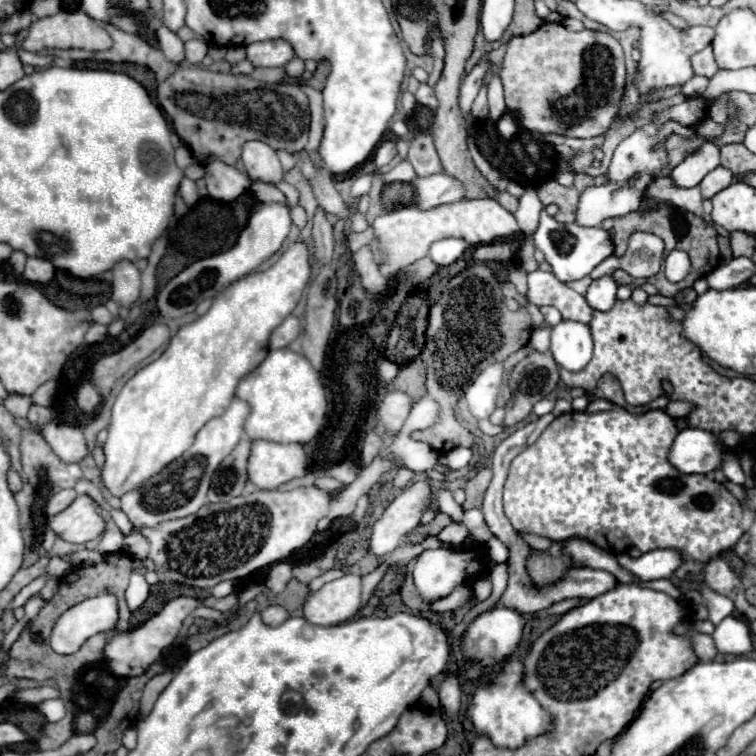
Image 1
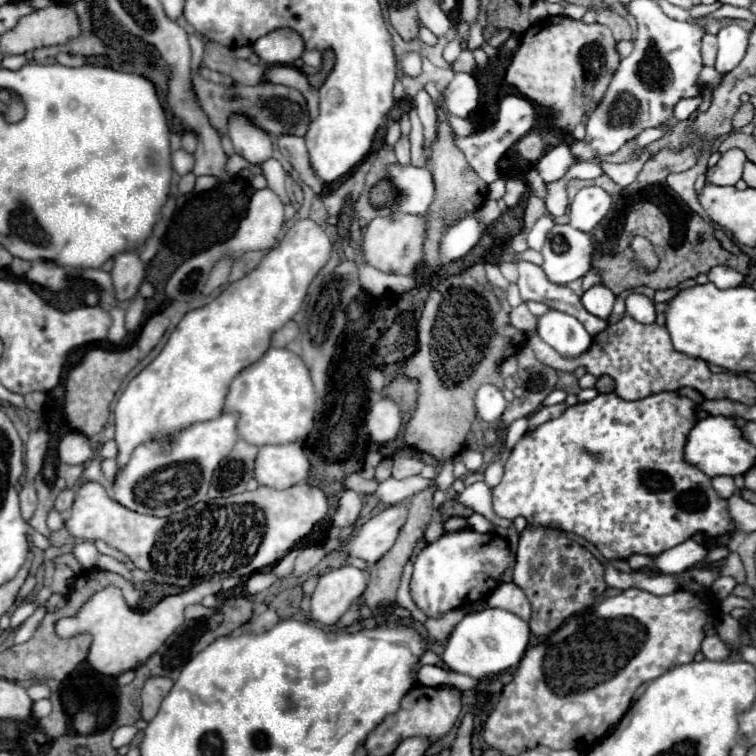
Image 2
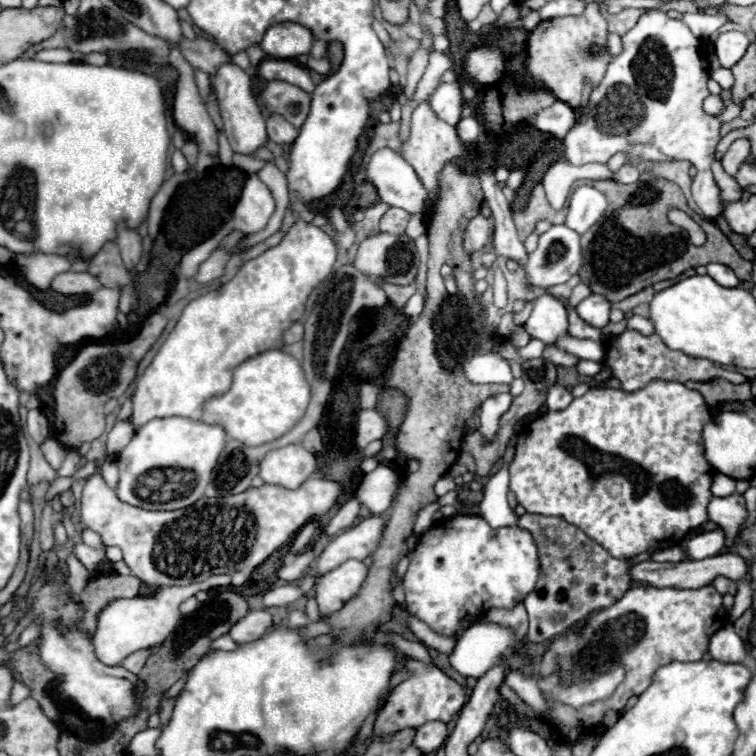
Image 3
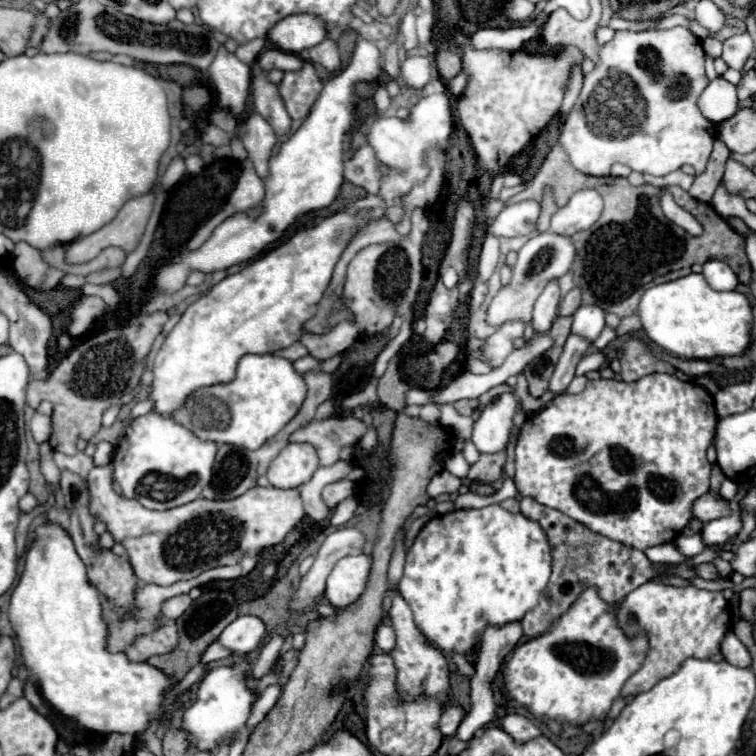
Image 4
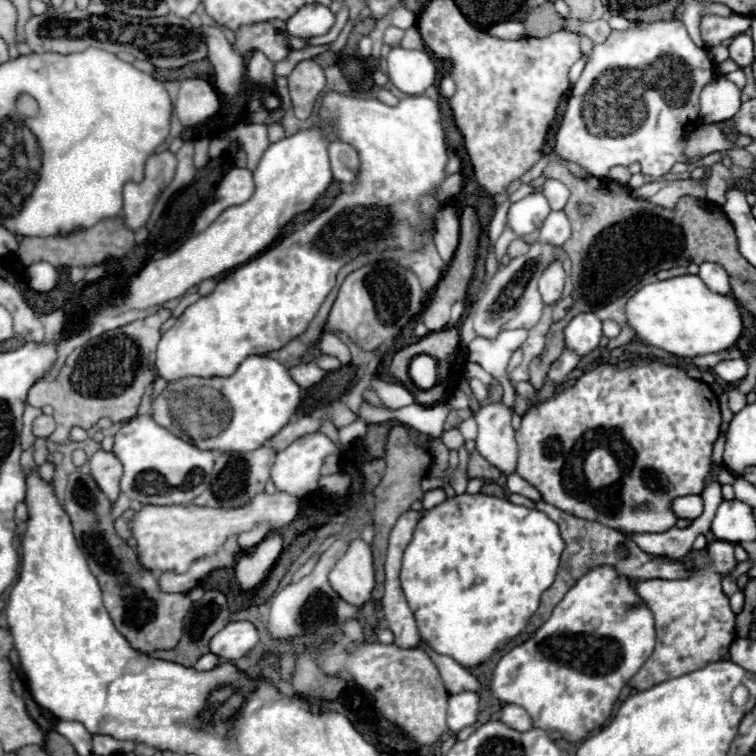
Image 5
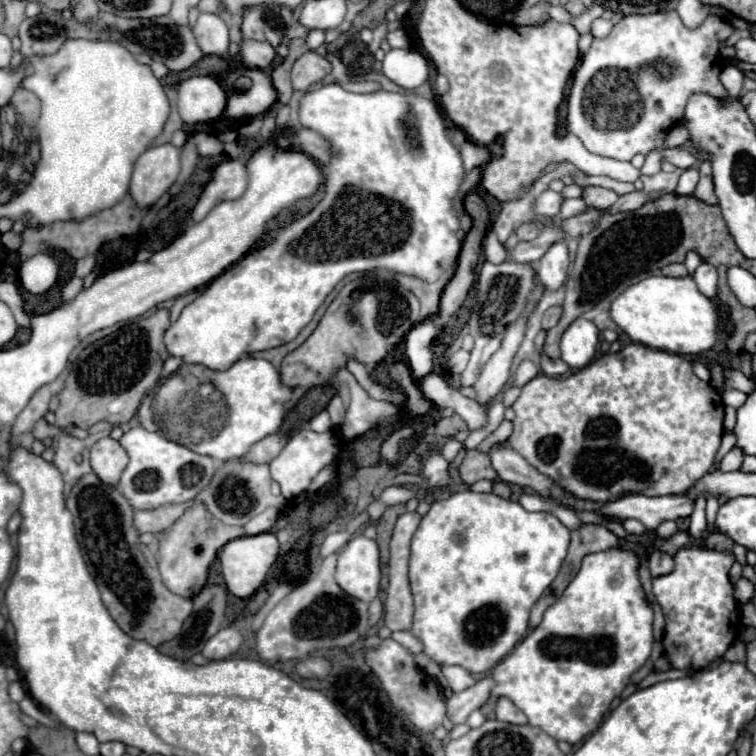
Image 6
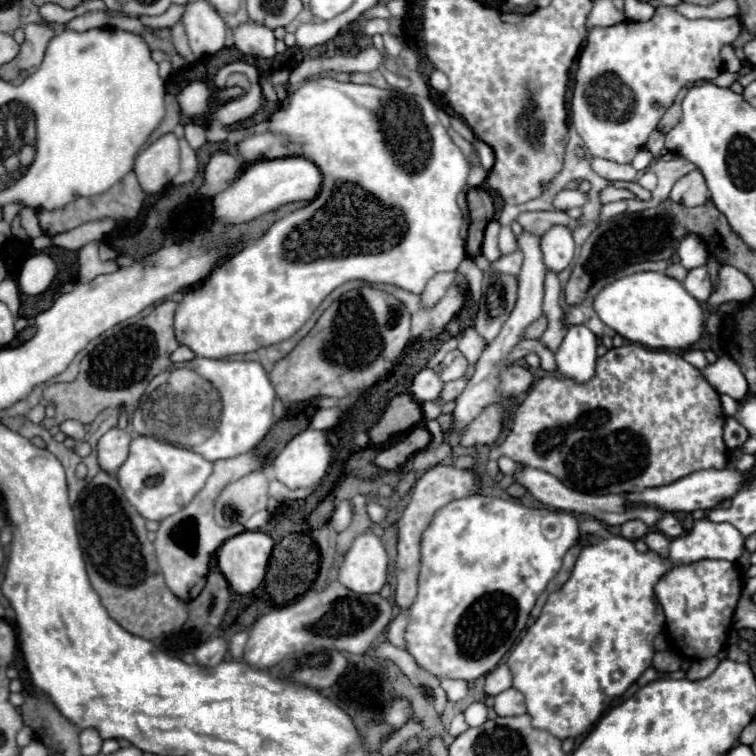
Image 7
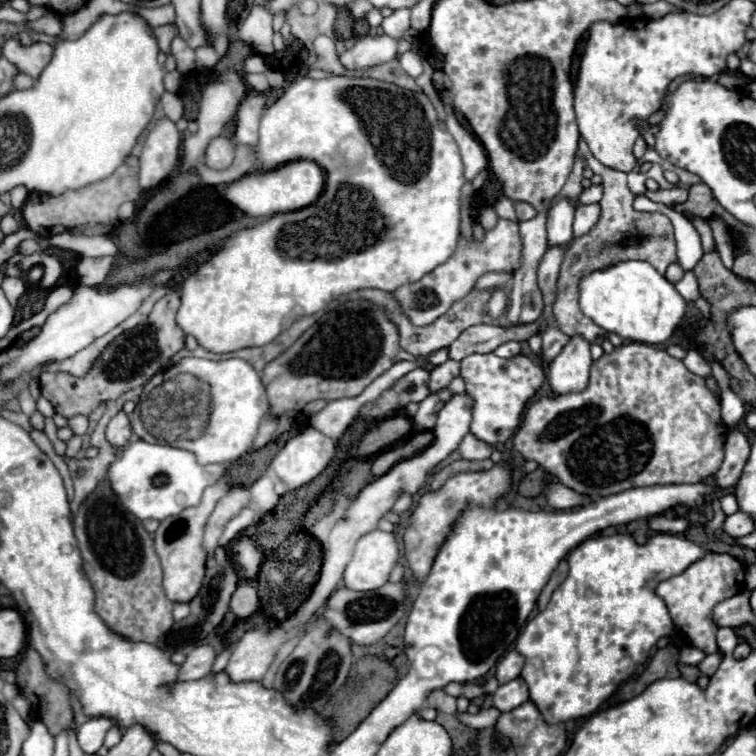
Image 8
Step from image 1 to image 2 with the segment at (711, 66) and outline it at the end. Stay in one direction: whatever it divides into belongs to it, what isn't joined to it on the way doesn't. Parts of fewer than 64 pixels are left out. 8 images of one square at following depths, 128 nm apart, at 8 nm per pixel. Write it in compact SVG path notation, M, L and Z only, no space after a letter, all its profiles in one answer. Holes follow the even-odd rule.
M706 34L702 38L702 58L704 58L704 66L714 66L714 60L716 60L716 36Z

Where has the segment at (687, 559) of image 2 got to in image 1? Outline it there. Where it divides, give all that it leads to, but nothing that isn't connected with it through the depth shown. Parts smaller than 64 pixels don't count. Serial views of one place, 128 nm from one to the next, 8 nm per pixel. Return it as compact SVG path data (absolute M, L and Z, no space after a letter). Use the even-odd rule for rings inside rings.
M658 548L642 554L640 558L620 554L618 562L622 568L636 574L640 580L658 580L670 578L674 574L674 570L682 564L682 554L674 548Z

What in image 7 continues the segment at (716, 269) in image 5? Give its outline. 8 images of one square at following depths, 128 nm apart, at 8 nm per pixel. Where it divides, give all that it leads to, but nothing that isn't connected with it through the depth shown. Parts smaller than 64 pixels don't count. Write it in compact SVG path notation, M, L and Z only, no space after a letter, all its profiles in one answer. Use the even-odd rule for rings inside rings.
M700 266L688 272L686 280L684 280L684 288L690 296L694 296L700 304L704 304L708 300L708 296L712 294L712 282L708 278L708 268Z

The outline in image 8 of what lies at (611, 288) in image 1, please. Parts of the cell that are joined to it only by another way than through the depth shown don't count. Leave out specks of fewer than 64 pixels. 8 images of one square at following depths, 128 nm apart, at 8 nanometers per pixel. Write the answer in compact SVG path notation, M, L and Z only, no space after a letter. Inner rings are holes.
M574 336L560 356L554 358L548 372L548 384L554 396L582 392L588 386L588 374L592 366L590 342L580 336Z

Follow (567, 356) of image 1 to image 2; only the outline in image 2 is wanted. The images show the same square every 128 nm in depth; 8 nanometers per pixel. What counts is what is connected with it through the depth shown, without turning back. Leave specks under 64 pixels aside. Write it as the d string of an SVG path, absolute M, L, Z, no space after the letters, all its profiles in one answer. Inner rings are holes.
M548 310L538 316L536 332L546 344L564 356L580 356L592 344L592 338L584 326L574 316L558 310Z

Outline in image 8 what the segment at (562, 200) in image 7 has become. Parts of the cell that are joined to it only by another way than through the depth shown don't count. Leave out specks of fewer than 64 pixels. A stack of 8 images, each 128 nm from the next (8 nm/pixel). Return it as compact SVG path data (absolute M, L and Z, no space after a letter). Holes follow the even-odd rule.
M590 186L586 188L582 194L580 194L580 204L594 204L594 202L600 202L602 198L602 186Z

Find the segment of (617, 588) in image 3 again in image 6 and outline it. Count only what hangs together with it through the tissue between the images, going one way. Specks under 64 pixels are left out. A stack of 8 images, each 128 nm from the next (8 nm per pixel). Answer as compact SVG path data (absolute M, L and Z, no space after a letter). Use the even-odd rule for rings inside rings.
M584 524L580 530L574 530L570 548L568 548L568 556L562 562L562 568L560 568L556 580L546 588L546 592L540 596L540 600L534 604L534 608L530 612L530 626L536 628L542 620L544 610L550 604L554 604L558 600L558 596L562 596L562 592L570 584L570 580L578 574L580 562L586 554L616 548L616 546L618 546L618 538L600 524ZM654 550L650 554L650 572L654 578L662 576L662 574L670 574L672 572L672 556L662 550Z

